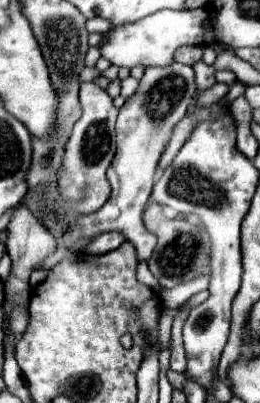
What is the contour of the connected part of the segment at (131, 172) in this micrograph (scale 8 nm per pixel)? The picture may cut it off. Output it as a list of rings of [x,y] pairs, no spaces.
[[[172,62],[162,68],[160,66],[146,68],[138,90],[120,108],[120,116],[116,122],[118,150],[108,168],[108,180],[112,184],[110,200],[98,212],[80,216],[72,234],[66,234],[62,240],[58,240],[60,246],[68,246],[76,238],[90,238],[108,230],[118,230],[126,236],[126,240],[130,240],[136,246],[138,260],[148,260],[150,252],[154,250],[156,236],[144,228],[142,212],[152,192],[154,172],[156,172],[160,154],[172,134],[172,128],[186,116],[190,98],[196,92],[198,88],[194,84],[194,72],[186,64]]]

